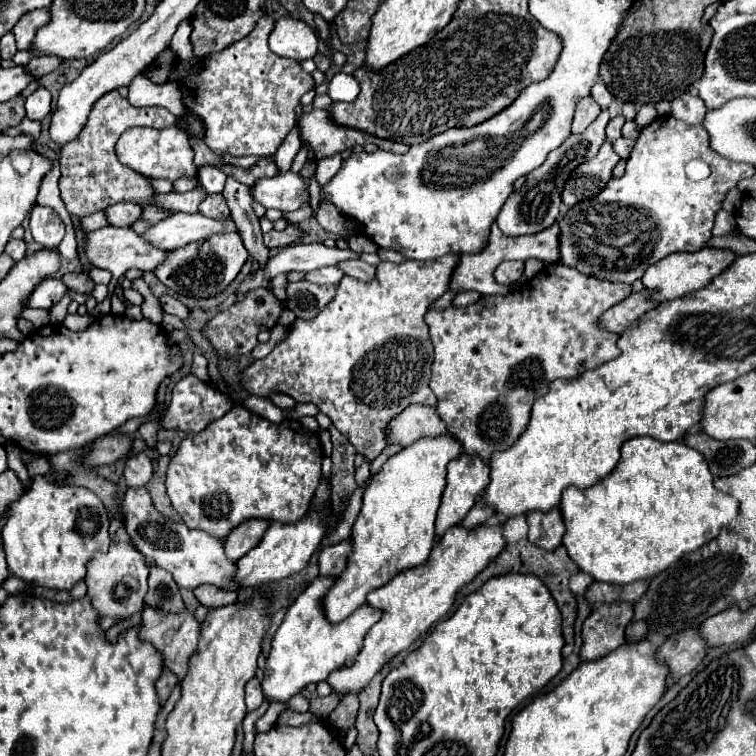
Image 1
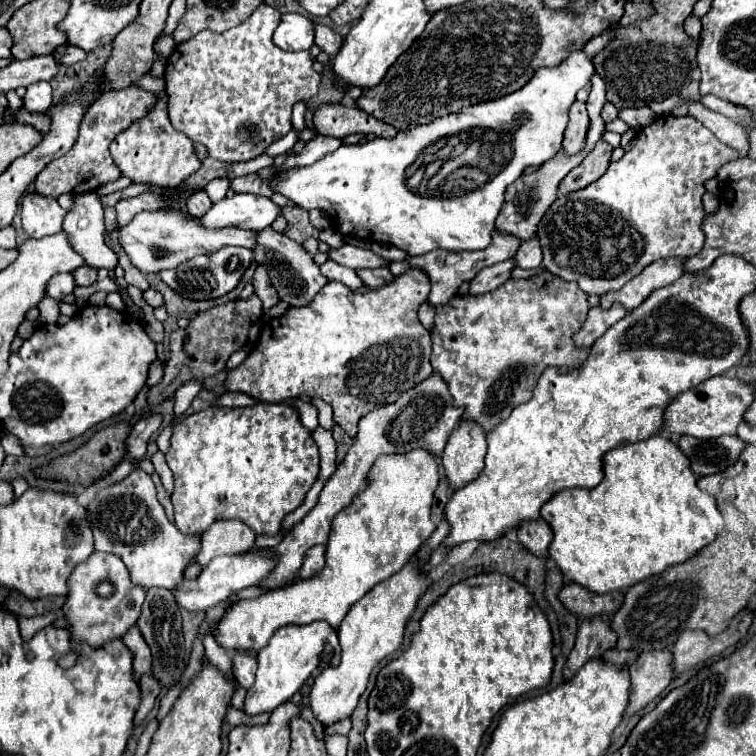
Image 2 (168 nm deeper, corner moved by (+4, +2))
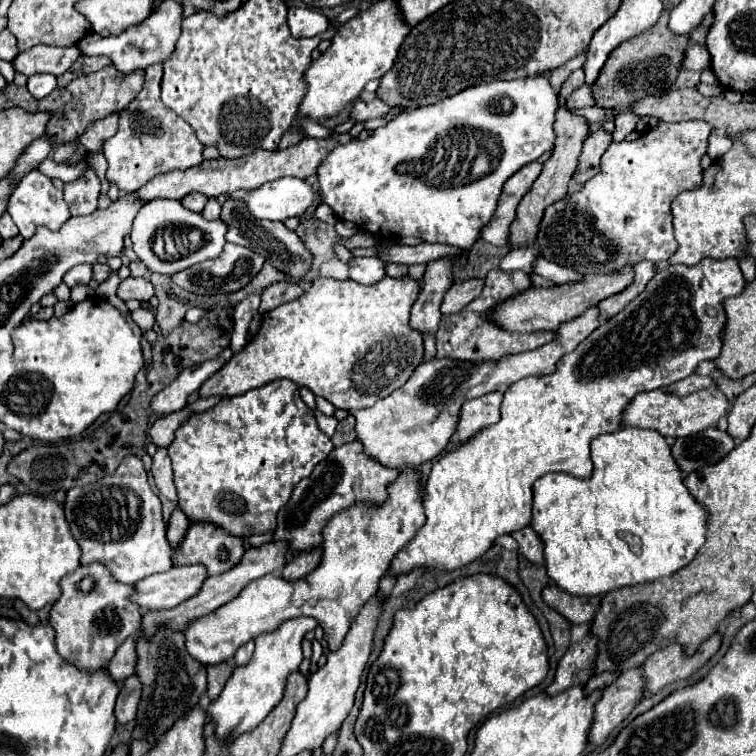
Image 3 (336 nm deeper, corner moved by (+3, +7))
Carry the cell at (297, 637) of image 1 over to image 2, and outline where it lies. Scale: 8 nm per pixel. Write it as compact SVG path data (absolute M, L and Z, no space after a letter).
M312 621L308 625L288 625L278 629L270 639L270 643L256 655L258 659L256 681L246 693L244 713L250 717L260 713L272 713L278 705L288 701L318 667L320 651L324 649L324 645L330 645L334 655L340 655L338 633L326 621Z

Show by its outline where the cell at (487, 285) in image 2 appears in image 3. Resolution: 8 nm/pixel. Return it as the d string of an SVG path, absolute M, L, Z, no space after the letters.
M471 278L465 282L457 282L449 288L449 292L445 294L445 300L441 304L441 312L443 314L455 314L459 312L463 306L467 306L469 302L473 302L475 298L481 296L485 286L485 280L481 278Z

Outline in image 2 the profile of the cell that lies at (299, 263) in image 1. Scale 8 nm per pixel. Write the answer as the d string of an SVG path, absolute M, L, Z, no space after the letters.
M342 245L340 249L330 249L328 251L330 259L340 263L340 265L346 265L346 267L352 267L352 269L364 269L364 267L388 267L390 261L372 253L370 249L360 249L360 247L354 247L354 245Z

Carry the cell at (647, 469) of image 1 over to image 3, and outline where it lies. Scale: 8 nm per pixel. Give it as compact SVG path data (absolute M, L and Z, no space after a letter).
M623 428L615 434L603 434L591 442L591 460L593 460L593 476L591 478L575 478L571 474L547 474L539 478L533 484L533 520L531 526L535 532L539 532L543 544L545 544L545 564L547 564L547 574L549 578L563 590L575 594L575 596L599 596L607 594L611 590L623 588L623 586L633 586L633 584L643 584L657 580L661 576L669 576L683 566L687 566L699 552L699 548L707 540L707 526L709 526L709 510L699 504L699 500L689 492L689 488L683 482L683 472L679 470L675 458L671 456L671 448L665 442L665 438L659 432L643 430L643 428Z

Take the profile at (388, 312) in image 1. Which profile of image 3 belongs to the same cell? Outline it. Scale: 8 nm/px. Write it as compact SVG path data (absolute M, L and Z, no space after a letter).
M385 276L373 286L363 286L353 280L315 278L311 282L311 288L299 298L263 314L259 332L239 354L235 354L221 370L217 370L209 380L203 382L203 386L199 388L199 396L239 396L275 380L287 378L293 380L297 386L309 388L315 396L323 396L335 408L345 412L373 406L377 400L389 396L389 392L405 384L415 368L423 362L423 334L409 324L409 310L419 298L419 292L421 286L411 276Z

